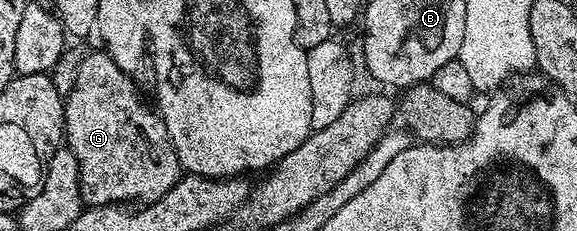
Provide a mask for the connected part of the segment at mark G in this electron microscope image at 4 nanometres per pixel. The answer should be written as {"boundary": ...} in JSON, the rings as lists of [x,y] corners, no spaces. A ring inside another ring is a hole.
{"boundary":[[[107,51],[81,56],[75,66],[76,82],[64,97],[64,141],[78,159],[80,200],[85,206],[147,203],[162,199],[182,176],[180,160],[172,146],[170,135],[155,108],[140,98],[133,78],[114,63]]]}

